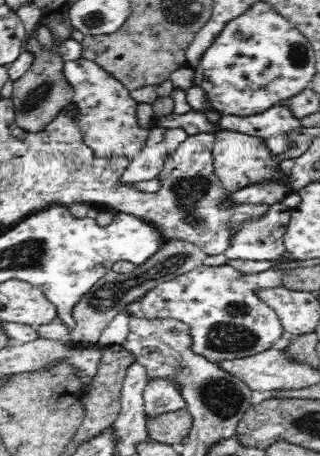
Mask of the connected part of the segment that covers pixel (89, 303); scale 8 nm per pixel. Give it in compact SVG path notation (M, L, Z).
M168 240L140 266L133 266L133 270L117 273L109 270L73 307L75 327L69 333L69 340L81 346L97 346L97 341L103 329L113 321L114 317L126 309L129 303L139 300L154 286L164 281L171 281L174 277L193 271L203 265L208 255L190 241Z

